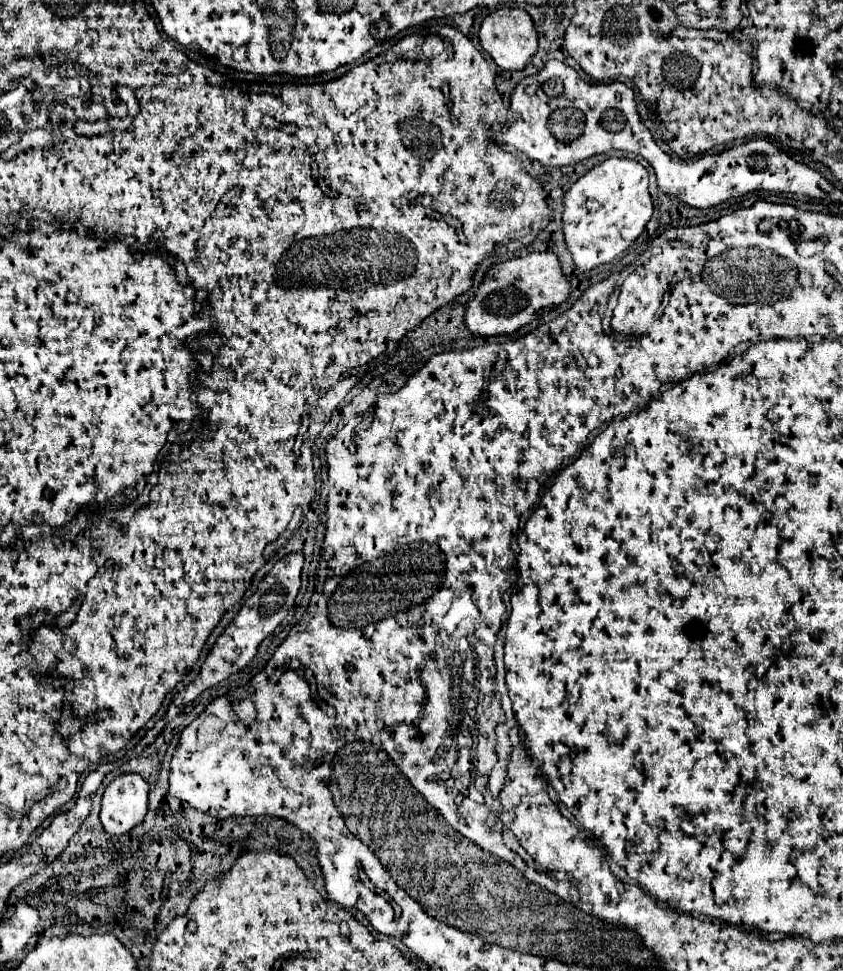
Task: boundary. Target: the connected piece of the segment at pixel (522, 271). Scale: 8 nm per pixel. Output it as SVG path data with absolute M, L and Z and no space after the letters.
M528 253L498 265L492 265L484 275L474 297L466 303L464 323L470 333L480 337L506 335L518 331L534 319L534 313L544 307L556 307L570 295L570 285L560 271L554 253Z

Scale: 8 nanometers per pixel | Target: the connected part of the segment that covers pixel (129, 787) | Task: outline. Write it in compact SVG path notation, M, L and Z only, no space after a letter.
M120 775L104 791L100 821L110 835L122 835L142 823L148 809L148 783L140 775Z

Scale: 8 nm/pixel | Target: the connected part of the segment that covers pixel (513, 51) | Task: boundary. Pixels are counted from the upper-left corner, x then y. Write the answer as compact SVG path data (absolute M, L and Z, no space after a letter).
M502 7L492 11L480 27L480 45L486 53L490 53L490 57L496 61L496 65L500 69L506 71L518 71L522 69L534 55L534 51L538 49L538 33L536 27L532 23L532 17L518 7Z

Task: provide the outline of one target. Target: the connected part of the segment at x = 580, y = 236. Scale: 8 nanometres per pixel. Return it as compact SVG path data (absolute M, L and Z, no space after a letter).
M608 159L590 169L564 195L562 231L576 267L590 271L602 263L610 263L640 237L650 217L652 199L648 193L648 173L638 161Z

